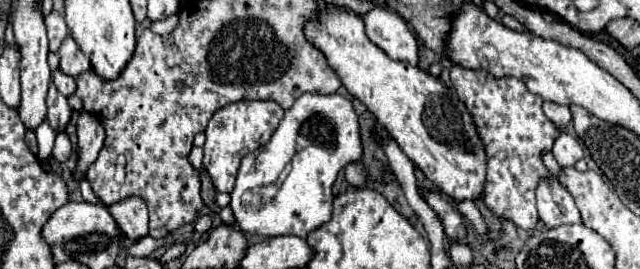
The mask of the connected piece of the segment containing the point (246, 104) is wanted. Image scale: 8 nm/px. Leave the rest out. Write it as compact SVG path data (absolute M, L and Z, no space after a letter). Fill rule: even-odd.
M236 101L222 109L218 109L208 127L206 127L206 145L204 145L204 169L210 173L218 191L232 191L236 173L240 167L240 159L264 145L274 129L278 127L280 119L284 117L284 109L274 101Z

